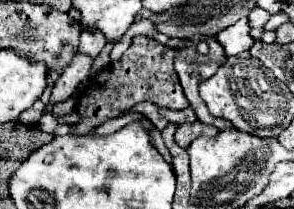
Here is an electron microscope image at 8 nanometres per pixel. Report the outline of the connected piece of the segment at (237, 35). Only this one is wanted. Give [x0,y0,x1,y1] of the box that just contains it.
[216,18,252,56]

